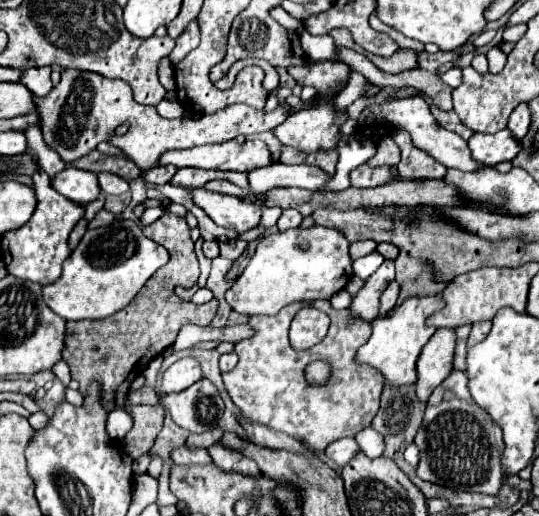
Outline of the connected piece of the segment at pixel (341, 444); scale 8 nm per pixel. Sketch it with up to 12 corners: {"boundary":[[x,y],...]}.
{"boundary":[[340,438],[324,450],[344,468],[360,446],[354,438]]}

